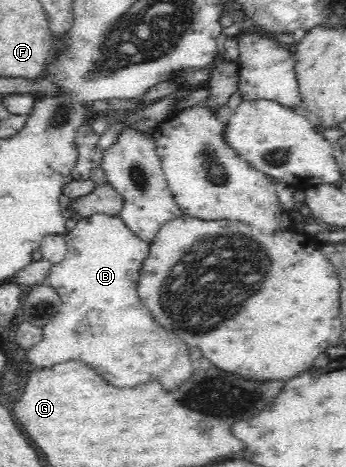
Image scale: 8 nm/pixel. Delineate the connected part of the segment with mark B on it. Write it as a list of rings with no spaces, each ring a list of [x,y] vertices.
[[[104,213],[80,217],[74,229],[64,234],[63,238],[68,246],[66,257],[53,264],[47,275],[47,283],[62,299],[62,309],[56,318],[43,328],[43,338],[24,353],[24,363],[20,365],[20,371],[24,371],[29,365],[44,369],[75,360],[88,365],[94,373],[98,373],[104,381],[118,389],[132,389],[148,381],[158,381],[162,389],[170,393],[188,383],[197,367],[192,367],[192,362],[189,362],[186,343],[176,339],[174,333],[162,329],[136,295],[136,279],[140,266],[148,255],[149,243],[136,237],[119,215]]]

